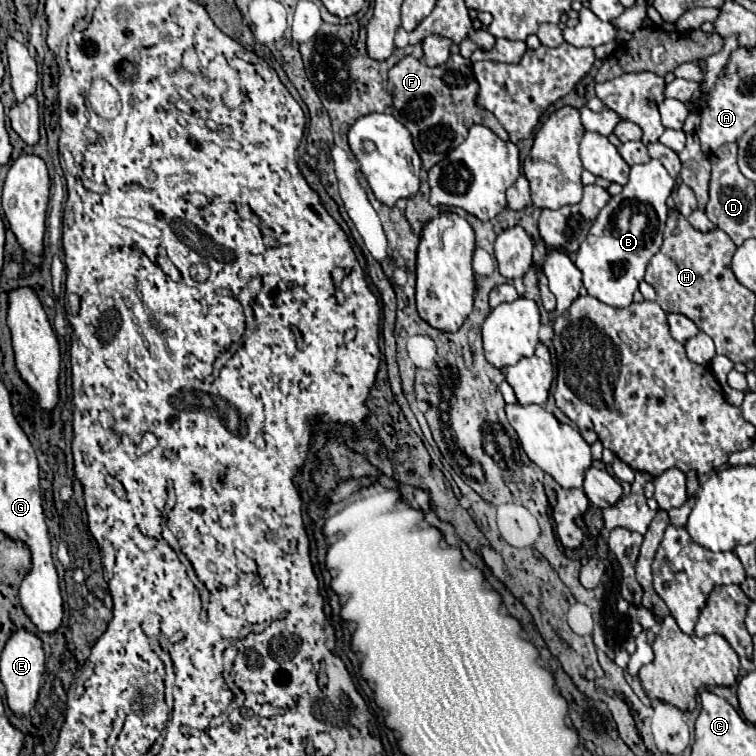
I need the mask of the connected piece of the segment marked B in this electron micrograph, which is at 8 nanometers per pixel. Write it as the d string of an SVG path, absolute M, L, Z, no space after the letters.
M659 160L631 166L631 176L623 192L611 196L605 208L601 208L585 242L577 250L575 266L583 272L583 286L593 298L613 308L625 308L633 302L647 262L661 248L667 222L667 198L673 194L675 184Z

